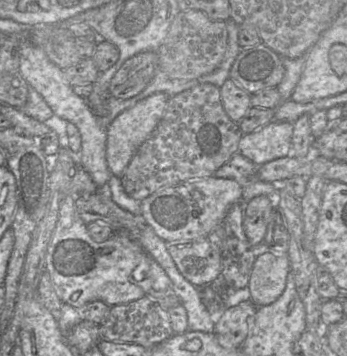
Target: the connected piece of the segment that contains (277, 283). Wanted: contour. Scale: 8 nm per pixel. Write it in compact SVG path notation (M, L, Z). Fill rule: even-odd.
M267 252L258 256L249 278L249 300L257 308L274 303L285 290L289 272L287 253Z

